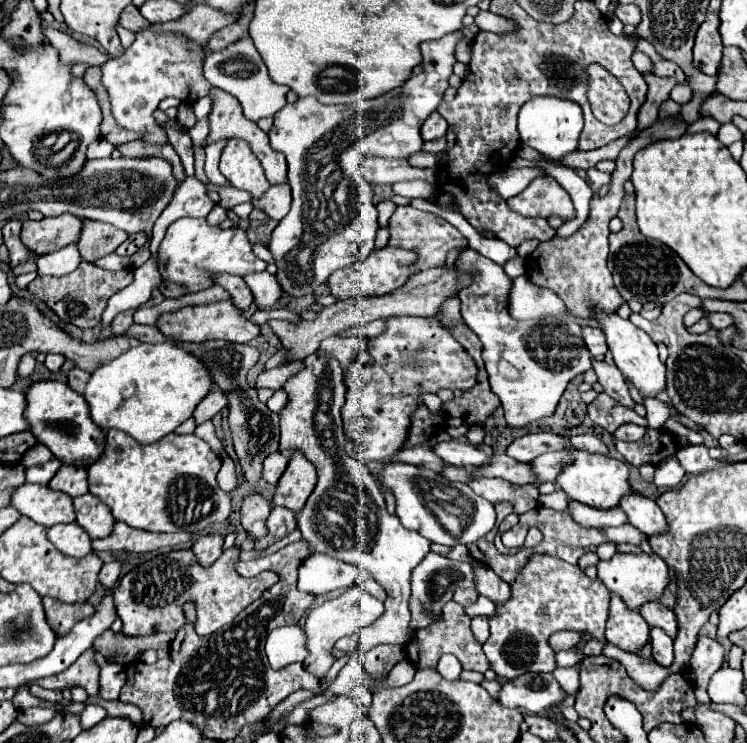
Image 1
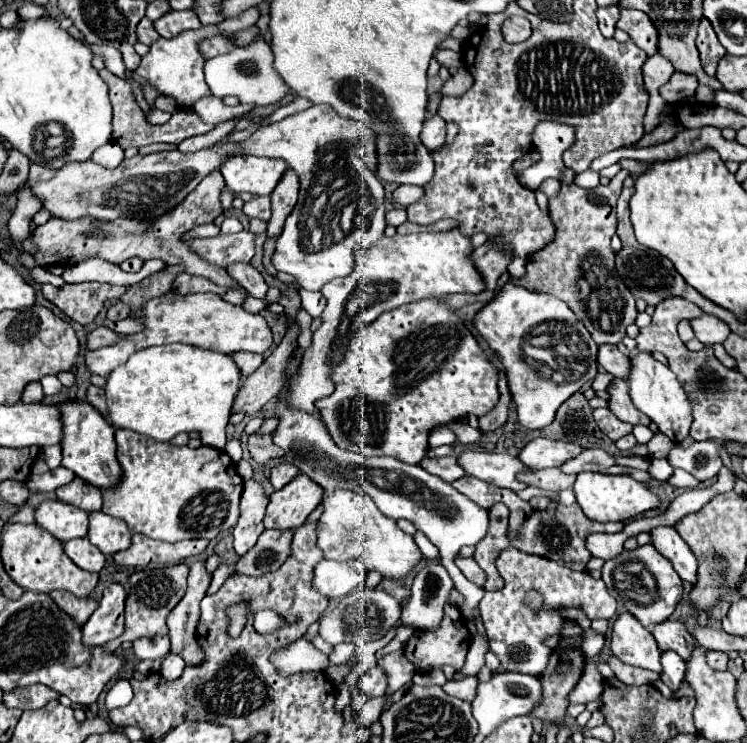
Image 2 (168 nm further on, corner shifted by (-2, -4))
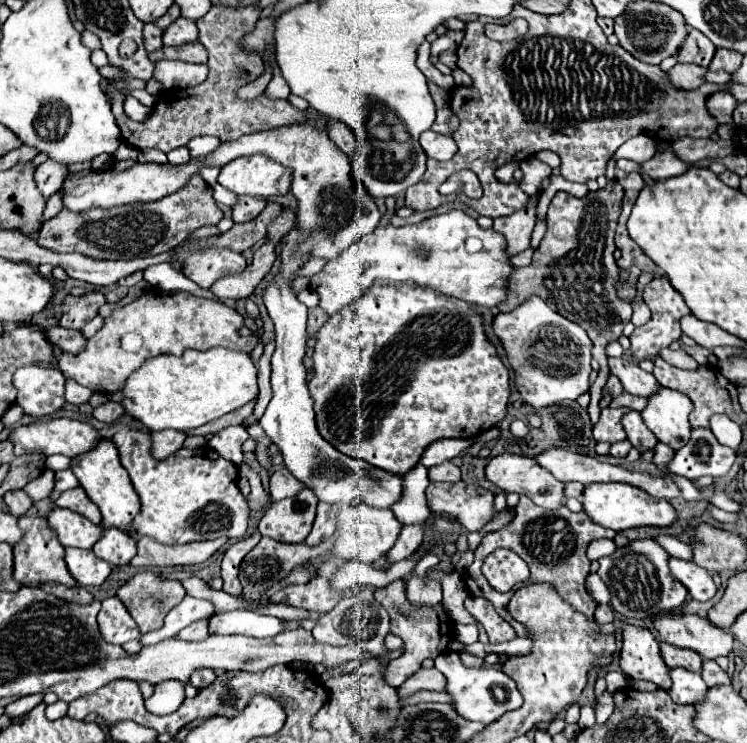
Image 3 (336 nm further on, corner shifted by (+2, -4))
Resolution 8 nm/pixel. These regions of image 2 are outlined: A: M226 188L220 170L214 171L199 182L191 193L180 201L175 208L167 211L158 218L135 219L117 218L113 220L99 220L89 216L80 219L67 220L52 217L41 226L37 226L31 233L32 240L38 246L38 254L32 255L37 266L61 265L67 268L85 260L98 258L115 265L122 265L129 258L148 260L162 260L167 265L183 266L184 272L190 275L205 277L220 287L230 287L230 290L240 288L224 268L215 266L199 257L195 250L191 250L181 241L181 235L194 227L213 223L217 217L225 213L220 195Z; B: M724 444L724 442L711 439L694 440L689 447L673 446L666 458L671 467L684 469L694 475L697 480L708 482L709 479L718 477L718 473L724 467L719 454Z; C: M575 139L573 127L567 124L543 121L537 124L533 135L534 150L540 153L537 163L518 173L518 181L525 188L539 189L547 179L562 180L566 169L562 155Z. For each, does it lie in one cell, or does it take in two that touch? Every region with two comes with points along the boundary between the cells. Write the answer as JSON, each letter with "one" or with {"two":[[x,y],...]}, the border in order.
{"A":"one","B":"one","C":"one"}

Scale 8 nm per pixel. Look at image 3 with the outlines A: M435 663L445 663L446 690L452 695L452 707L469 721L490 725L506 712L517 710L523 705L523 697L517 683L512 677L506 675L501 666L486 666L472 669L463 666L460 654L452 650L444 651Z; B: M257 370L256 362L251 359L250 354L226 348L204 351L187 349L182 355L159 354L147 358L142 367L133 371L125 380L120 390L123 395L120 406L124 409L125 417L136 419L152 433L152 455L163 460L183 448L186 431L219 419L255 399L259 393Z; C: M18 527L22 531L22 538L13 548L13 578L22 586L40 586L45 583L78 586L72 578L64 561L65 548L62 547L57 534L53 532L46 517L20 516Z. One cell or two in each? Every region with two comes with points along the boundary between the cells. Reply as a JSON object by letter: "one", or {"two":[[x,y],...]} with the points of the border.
{"A":"one","B":{"two":[[185,432],[176,429],[163,429],[152,433]]},"C":"one"}

